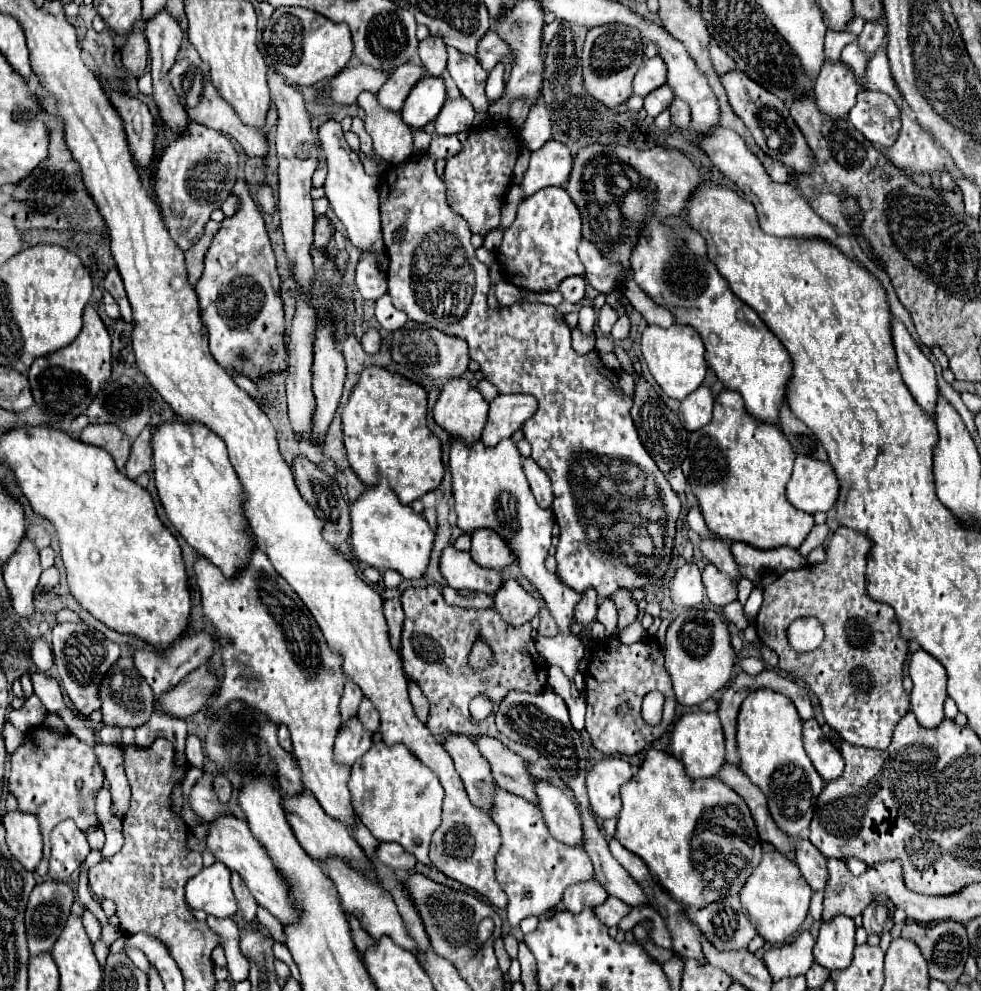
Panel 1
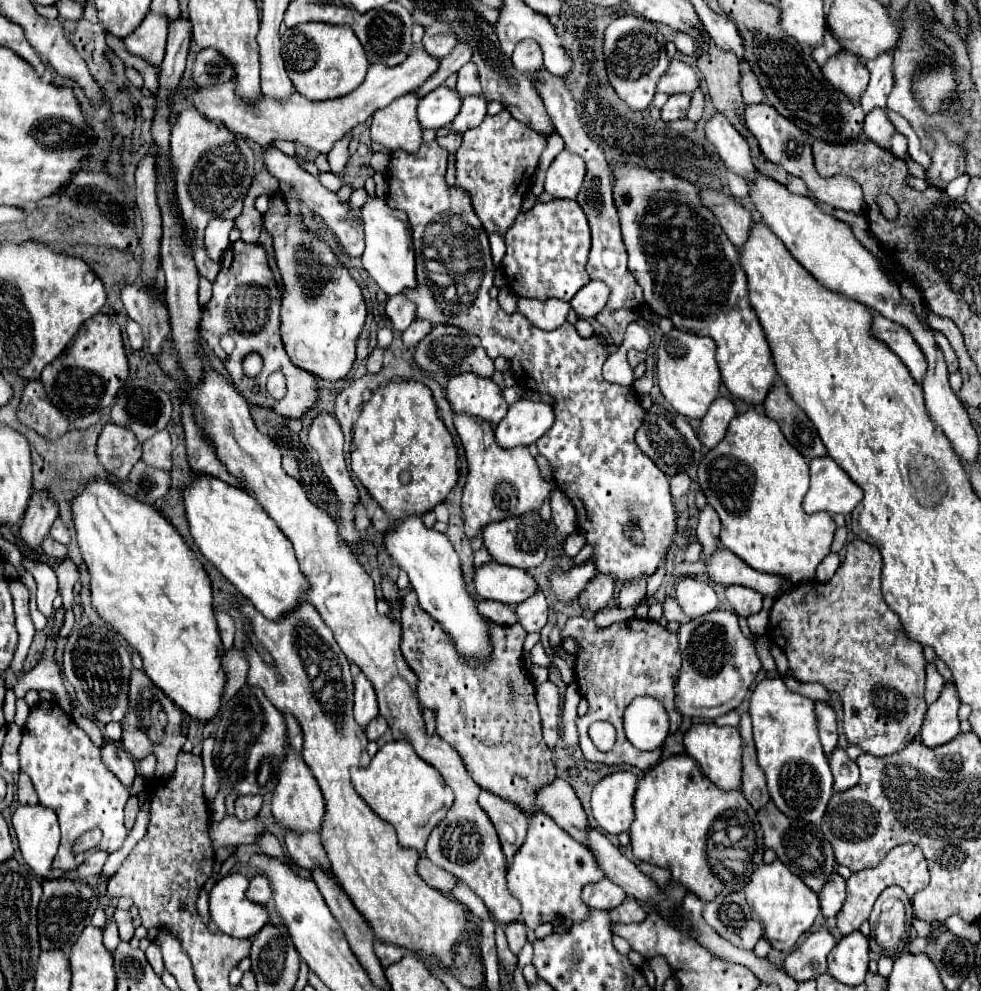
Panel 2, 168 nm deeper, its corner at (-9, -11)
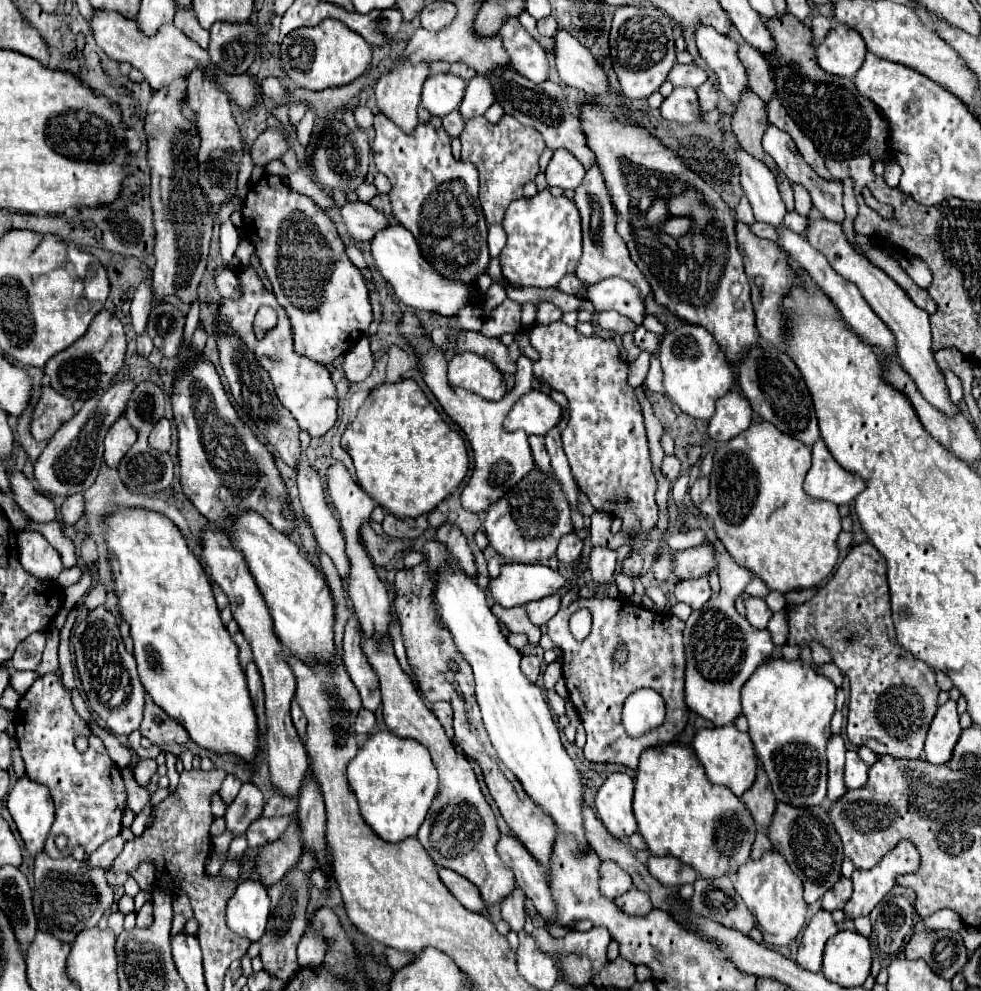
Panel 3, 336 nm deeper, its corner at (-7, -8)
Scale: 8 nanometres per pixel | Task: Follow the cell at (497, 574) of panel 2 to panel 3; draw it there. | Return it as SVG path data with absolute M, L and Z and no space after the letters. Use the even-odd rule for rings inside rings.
M502 564L502 572L490 580L488 592L494 602L512 608L556 594L564 582L564 576L544 564Z

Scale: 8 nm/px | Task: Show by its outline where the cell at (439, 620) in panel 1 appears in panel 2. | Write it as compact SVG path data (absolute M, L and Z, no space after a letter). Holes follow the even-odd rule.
M410 591L402 597L402 655L410 669L418 675L418 697L422 707L428 707L436 711L438 721L438 735L448 741L462 757L464 767L472 775L472 779L478 781L478 785L510 803L514 803L520 811L524 811L528 817L534 815L538 809L534 805L534 795L540 787L550 785L556 779L556 767L552 761L552 751L544 743L542 727L536 697L534 697L534 685L528 673L520 667L522 657L522 643L526 637L526 631L516 625L496 625L490 623L490 639L494 645L492 661L486 667L472 667L456 657L454 647L450 645L448 635L428 617L428 613L420 611L416 593ZM514 689L516 693L516 705L508 709L508 695L506 691Z

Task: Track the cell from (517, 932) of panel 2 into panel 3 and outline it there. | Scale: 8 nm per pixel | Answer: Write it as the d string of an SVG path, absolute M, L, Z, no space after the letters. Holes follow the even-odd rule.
M516 888L504 902L502 902L502 920L508 922L512 932L522 932L524 930L524 894L520 888Z

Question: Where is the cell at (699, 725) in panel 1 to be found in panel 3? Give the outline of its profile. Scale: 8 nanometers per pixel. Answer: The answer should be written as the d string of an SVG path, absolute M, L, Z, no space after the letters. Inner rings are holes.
M734 724L720 728L702 728L694 734L692 746L712 784L728 786L736 796L742 796L752 786L756 778L756 752L746 732L736 730Z

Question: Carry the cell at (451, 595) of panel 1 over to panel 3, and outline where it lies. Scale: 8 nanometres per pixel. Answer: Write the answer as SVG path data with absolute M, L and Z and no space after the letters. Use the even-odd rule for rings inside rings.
M500 604L492 606L492 614L498 618L500 624L504 624L510 632L524 632L530 640L530 644L538 644L540 640L540 628L536 628L528 616L524 606L516 606L516 608L504 608Z

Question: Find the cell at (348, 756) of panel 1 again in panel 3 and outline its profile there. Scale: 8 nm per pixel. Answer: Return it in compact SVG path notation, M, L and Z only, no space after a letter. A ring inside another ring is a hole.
M352 616L346 624L342 660L346 664L346 670L348 670L354 686L358 688L358 692L362 696L362 708L368 708L372 712L378 710L378 706L380 706L378 678L376 678L372 666L368 664L366 656L360 650L360 624L358 624L356 616Z

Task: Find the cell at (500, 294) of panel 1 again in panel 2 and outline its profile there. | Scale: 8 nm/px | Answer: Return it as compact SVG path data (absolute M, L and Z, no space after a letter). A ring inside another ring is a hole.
M522 297L522 299L518 299L518 311L524 317L528 317L536 327L540 327L544 331L552 331L566 321L570 305L560 299L536 301L536 299Z

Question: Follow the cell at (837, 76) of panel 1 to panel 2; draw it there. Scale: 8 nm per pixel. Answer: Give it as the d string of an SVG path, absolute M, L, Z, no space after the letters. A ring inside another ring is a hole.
M846 49L830 57L822 65L822 73L824 77L828 77L832 85L836 85L836 89L840 89L844 95L852 99L862 97L868 87L868 69L862 57L860 55L856 57L856 53L846 51Z

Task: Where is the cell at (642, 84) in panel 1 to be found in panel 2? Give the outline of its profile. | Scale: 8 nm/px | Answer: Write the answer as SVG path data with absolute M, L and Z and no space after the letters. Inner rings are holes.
M672 61L668 73L658 81L658 91L674 95L674 93L694 93L702 85L700 75L682 61Z

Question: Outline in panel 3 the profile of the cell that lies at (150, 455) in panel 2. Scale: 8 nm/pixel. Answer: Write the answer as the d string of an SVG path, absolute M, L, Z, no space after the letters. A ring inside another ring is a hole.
M162 418L154 426L148 442L150 442L150 446L154 446L154 450L162 450L162 452L168 452L170 450L170 442L172 442L170 440L170 422L166 418Z

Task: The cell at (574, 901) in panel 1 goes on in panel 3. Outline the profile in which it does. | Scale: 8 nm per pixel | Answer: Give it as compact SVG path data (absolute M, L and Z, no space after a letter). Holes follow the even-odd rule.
M602 862L600 866L600 890L606 898L614 900L632 888L632 878L614 862Z

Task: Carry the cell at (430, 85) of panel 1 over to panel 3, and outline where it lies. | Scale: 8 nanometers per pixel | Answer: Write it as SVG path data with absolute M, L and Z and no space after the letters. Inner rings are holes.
M452 74L428 76L422 88L422 106L432 114L444 118L454 112L464 98L466 82Z

